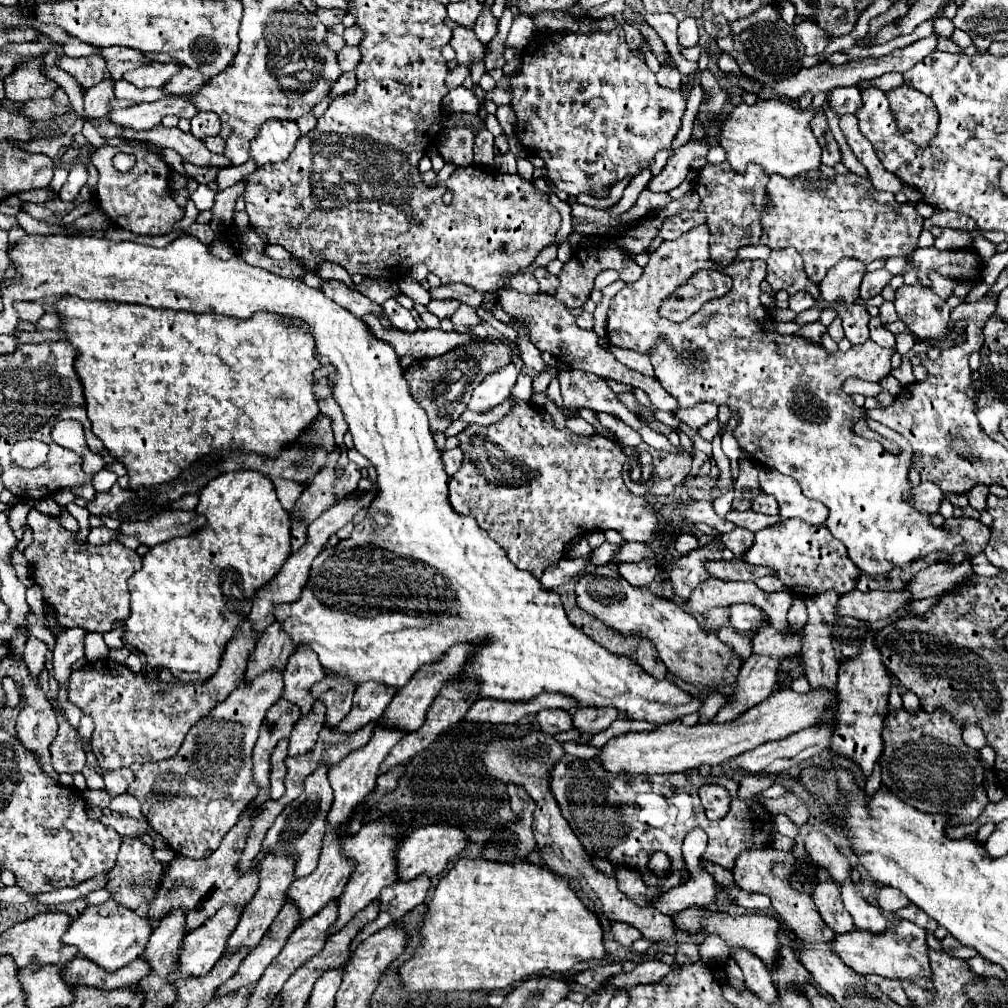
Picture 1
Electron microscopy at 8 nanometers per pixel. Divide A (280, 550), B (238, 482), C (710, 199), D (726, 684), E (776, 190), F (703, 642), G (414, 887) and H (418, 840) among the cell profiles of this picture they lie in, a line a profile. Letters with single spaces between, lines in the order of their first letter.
A B
C
D F
E
G
H

